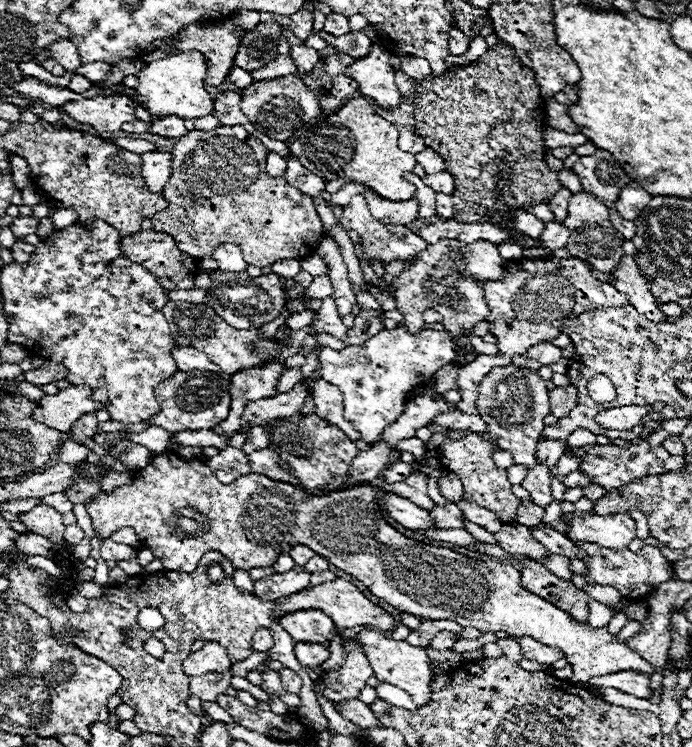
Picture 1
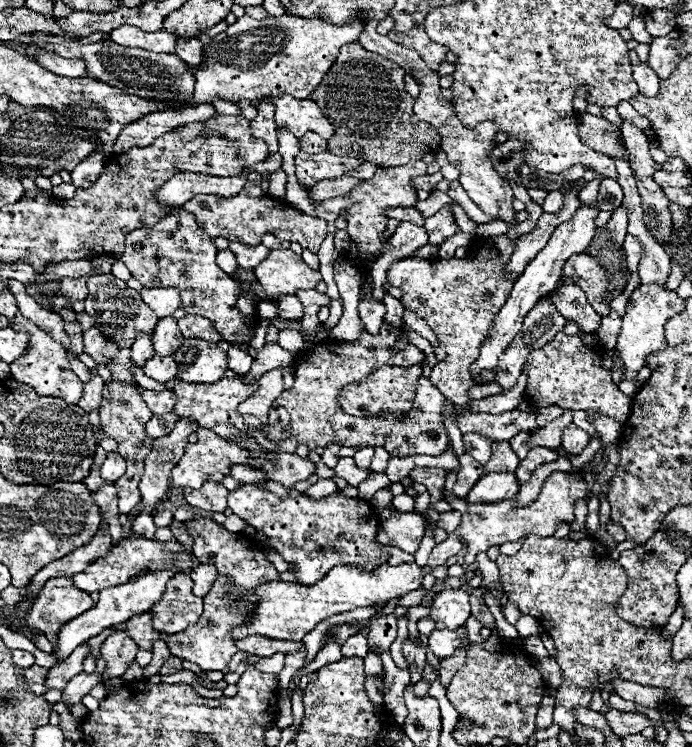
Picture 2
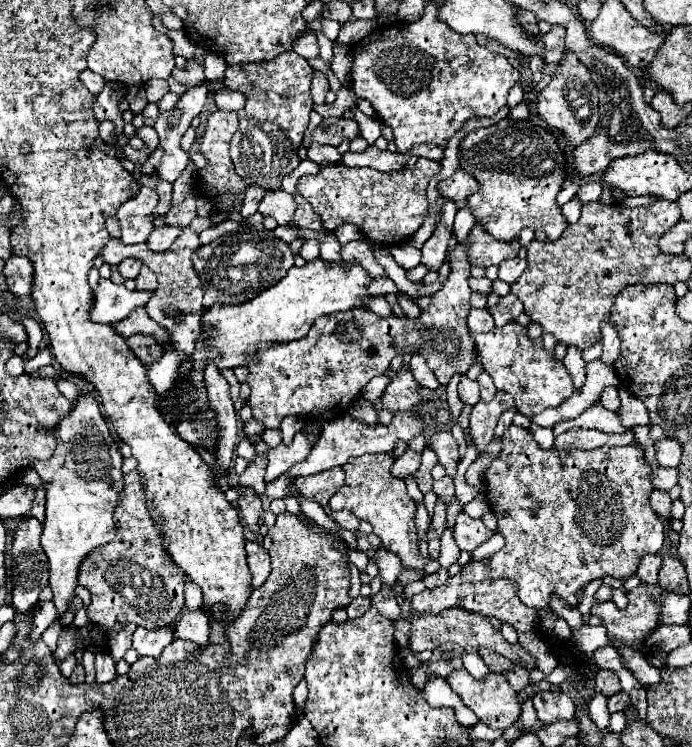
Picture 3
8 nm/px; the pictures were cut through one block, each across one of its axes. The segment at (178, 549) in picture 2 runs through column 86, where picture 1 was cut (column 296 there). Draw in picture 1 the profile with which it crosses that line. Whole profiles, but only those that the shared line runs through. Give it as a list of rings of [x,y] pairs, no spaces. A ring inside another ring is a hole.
[[[292,568],[284,574],[274,574],[266,576],[262,580],[254,582],[254,594],[266,602],[290,596],[294,592],[304,590],[310,584],[310,572],[306,568]]]

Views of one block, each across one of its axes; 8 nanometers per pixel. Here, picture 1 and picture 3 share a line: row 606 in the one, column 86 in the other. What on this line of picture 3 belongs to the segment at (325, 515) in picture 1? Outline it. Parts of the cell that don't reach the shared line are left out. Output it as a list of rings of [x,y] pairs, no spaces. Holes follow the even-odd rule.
[[[82,394],[74,404],[74,410],[66,420],[54,428],[58,440],[56,452],[46,462],[32,462],[32,470],[46,482],[46,520],[42,534],[42,548],[50,562],[50,588],[54,592],[54,604],[58,610],[56,620],[46,628],[41,639],[50,650],[56,650],[58,636],[64,630],[60,622],[62,614],[70,608],[74,588],[78,586],[78,568],[82,560],[114,540],[112,512],[118,506],[120,492],[124,488],[122,456],[104,416],[100,414],[98,402],[90,394]]]

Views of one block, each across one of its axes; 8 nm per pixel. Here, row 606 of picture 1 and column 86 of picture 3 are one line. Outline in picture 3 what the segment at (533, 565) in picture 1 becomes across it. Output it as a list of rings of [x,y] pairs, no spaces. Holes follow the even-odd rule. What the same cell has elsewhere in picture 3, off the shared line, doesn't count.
[[[136,470],[124,476],[124,490],[114,510],[116,538],[110,544],[90,553],[86,557],[86,562],[82,562],[80,566],[80,586],[84,586],[92,594],[92,604],[88,606],[88,618],[90,622],[110,630],[114,630],[116,622],[136,624],[146,630],[160,630],[164,626],[174,626],[182,616],[184,608],[186,574],[182,574],[182,570],[178,570],[178,566],[170,562],[166,548],[162,546],[162,542],[158,542],[158,530],[154,530],[154,522],[150,522],[150,516],[146,514],[146,500],[142,498],[142,488],[144,486],[140,484]],[[130,492],[136,492],[136,498],[130,498]]]

